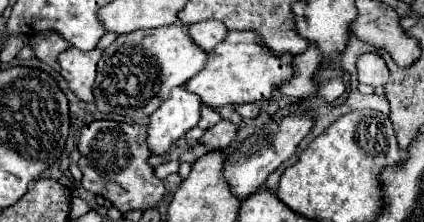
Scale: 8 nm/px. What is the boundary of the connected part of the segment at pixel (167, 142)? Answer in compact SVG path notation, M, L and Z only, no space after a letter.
M174 87L166 101L150 115L146 145L152 155L166 155L170 145L200 121L202 103L194 93Z

